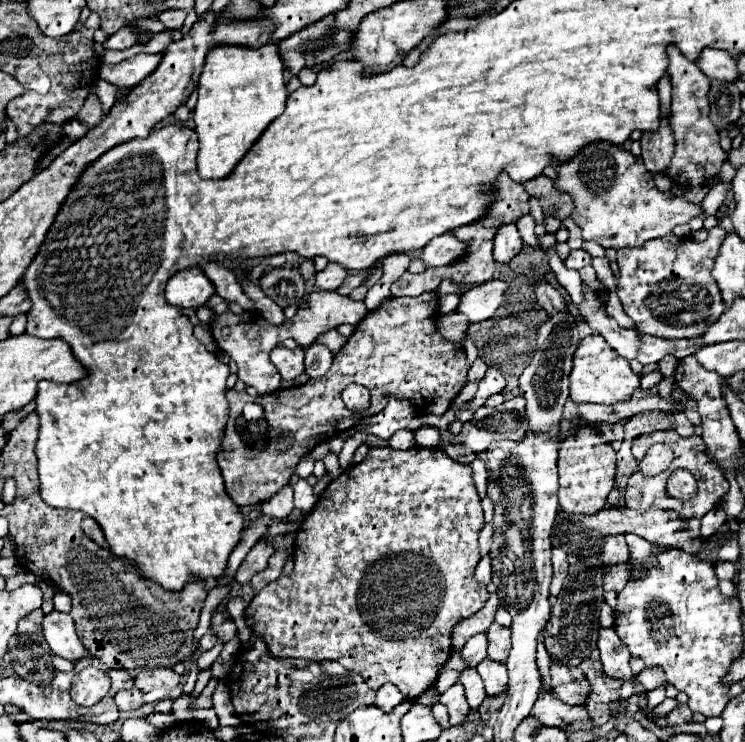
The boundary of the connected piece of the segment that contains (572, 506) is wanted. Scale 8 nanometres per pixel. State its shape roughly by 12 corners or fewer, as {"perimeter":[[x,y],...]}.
{"perimeter":[[593,428],[559,444],[559,506],[605,508],[615,454]]}

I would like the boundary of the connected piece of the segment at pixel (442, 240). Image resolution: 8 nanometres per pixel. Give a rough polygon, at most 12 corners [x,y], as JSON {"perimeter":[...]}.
{"perimeter":[[451,232],[437,236],[423,248],[427,266],[447,266],[467,254]]}

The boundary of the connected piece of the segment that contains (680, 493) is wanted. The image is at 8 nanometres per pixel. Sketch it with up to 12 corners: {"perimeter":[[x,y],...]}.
{"perimeter":[[679,468],[667,480],[667,496],[687,502],[697,492],[691,472]]}

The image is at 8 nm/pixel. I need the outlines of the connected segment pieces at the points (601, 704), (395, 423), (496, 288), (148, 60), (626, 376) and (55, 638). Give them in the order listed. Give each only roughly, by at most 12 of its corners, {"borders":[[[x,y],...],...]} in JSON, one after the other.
{"borders":[[[585,660],[579,668],[591,684],[585,702],[593,724],[611,718],[623,682],[609,678],[601,664]],[[391,398],[383,412],[355,428],[389,440],[417,416],[411,402]],[[489,280],[461,294],[457,312],[487,320],[501,306],[507,282]],[[161,54],[101,64],[99,78],[129,90],[147,78]],[[603,336],[581,340],[575,404],[615,404],[639,388],[629,362]],[[53,610],[43,618],[49,648],[67,660],[87,654],[73,618]]]}

